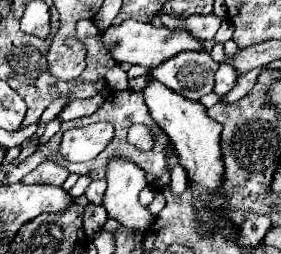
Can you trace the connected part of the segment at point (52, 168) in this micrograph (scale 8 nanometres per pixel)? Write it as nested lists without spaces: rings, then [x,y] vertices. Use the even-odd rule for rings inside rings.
[[[45,159],[35,171],[31,171],[31,173],[23,179],[23,183],[27,183],[27,185],[43,183],[43,185],[59,185],[59,187],[61,187],[67,177],[69,177],[69,171],[67,171],[65,167],[61,167],[61,165],[55,163],[55,161]]]

